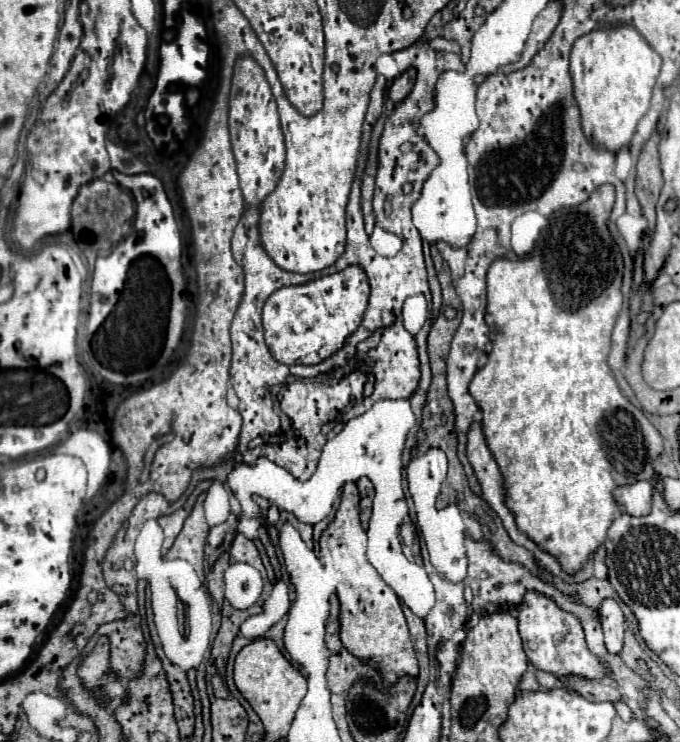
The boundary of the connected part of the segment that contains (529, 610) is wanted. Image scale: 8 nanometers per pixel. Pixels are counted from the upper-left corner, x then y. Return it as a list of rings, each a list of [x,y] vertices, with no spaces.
[[[526,591],[518,611],[518,623],[520,623],[520,637],[524,641],[524,651],[530,663],[534,663],[534,667],[552,675],[574,673],[586,679],[604,679],[610,675],[606,661],[590,653],[580,619],[560,609],[550,597],[538,591]]]

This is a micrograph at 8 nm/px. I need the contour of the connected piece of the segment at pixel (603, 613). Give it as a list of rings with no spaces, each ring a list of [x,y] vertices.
[[[604,599],[600,603],[600,617],[602,617],[602,631],[604,631],[604,643],[608,651],[620,653],[622,649],[622,637],[624,637],[624,615],[620,605],[614,599]]]

